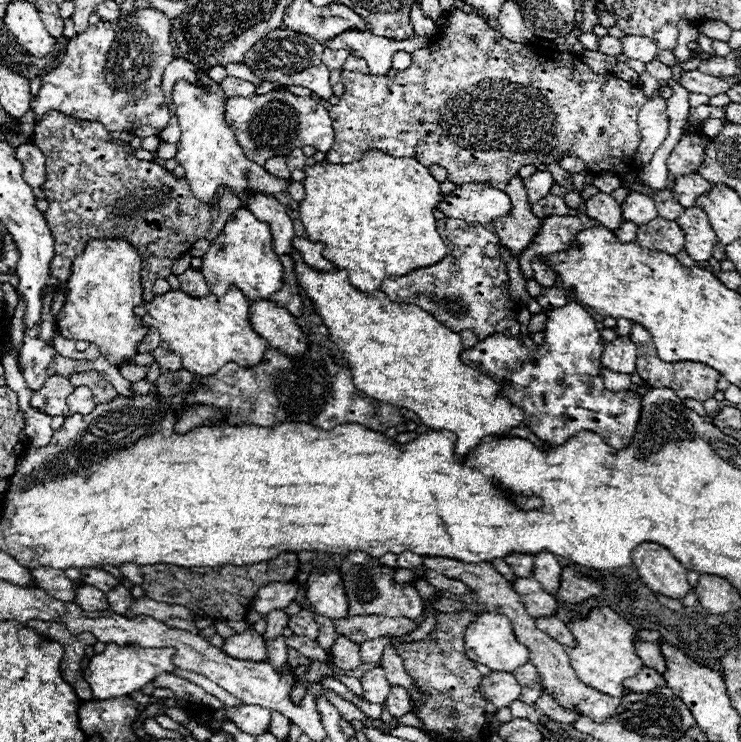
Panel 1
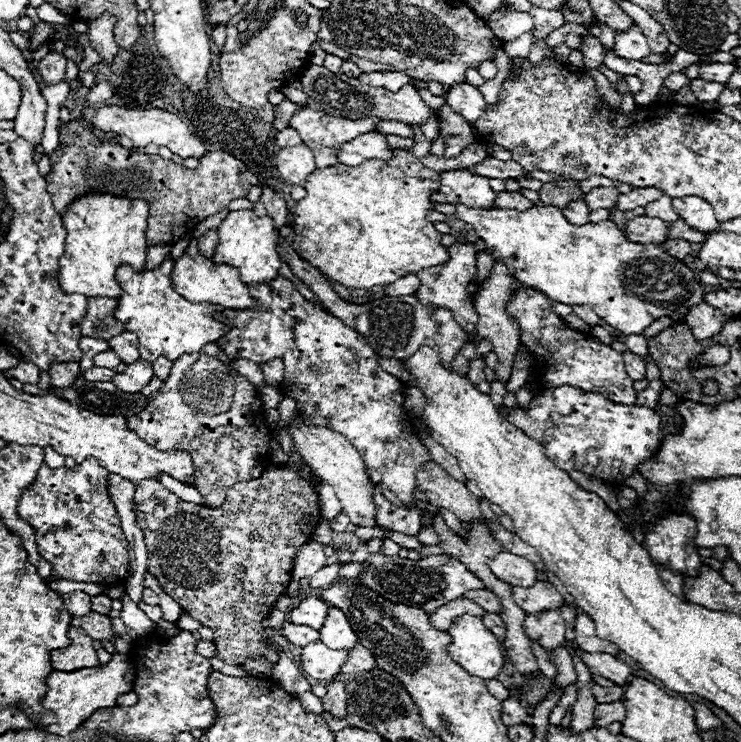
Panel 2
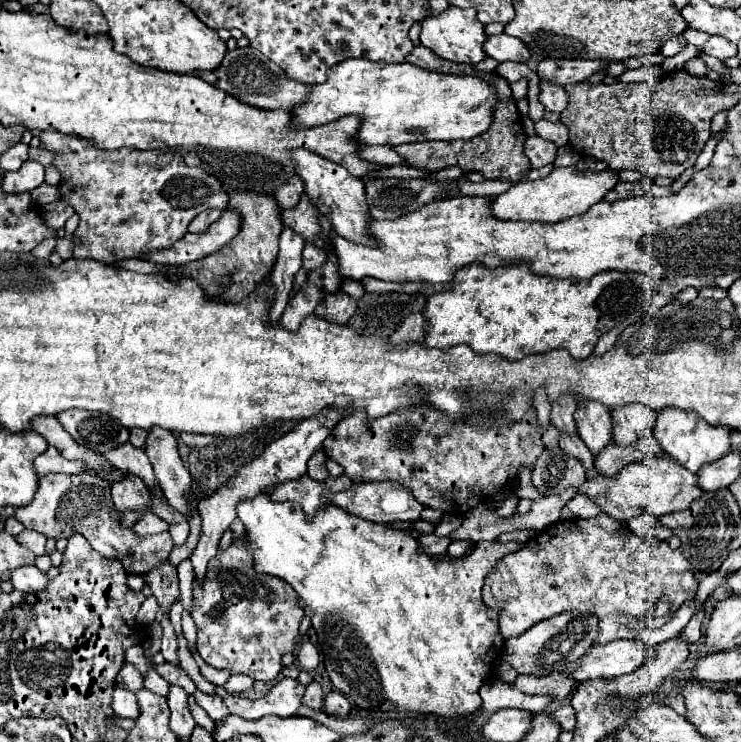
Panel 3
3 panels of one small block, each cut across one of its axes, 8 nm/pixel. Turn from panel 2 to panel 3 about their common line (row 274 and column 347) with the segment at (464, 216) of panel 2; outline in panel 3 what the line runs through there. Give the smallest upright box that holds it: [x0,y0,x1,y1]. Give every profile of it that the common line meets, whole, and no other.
[238,492,524,718]

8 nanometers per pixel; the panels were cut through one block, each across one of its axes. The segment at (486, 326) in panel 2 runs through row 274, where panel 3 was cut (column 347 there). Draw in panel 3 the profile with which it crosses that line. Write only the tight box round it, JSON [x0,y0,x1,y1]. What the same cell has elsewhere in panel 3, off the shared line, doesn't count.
[332,482,424,524]

